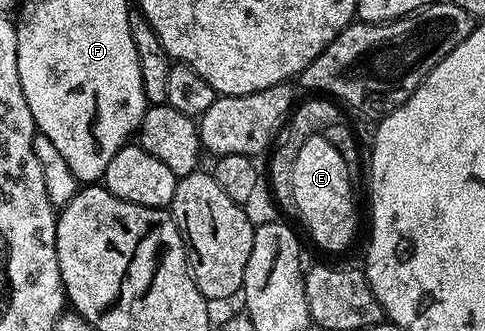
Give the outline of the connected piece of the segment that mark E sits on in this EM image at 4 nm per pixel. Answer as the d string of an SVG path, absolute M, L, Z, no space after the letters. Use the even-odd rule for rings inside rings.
M317 134L308 139L298 150L298 158L294 158L294 202L299 219L304 219L312 240L320 248L328 252L340 252L356 236L356 200L352 197L354 181L346 170L346 162L342 162L342 154L330 146L323 134Z

